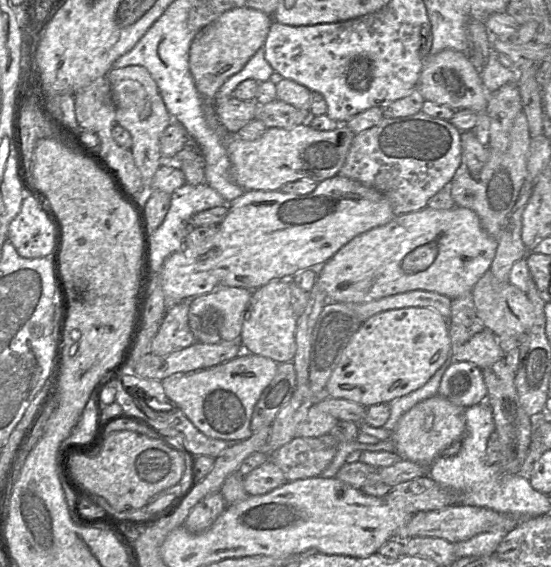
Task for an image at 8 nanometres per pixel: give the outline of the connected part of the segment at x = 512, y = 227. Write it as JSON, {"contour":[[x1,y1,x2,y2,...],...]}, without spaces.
{"contour":[[522,110,514,120,508,149,504,153,489,151,488,161,478,174,471,174,466,166,461,165,448,185,455,206,475,212,484,231,497,242,489,271,501,282,509,282,513,264,528,254,521,239,521,229,522,214,534,187,526,166,530,141,526,115]]}

